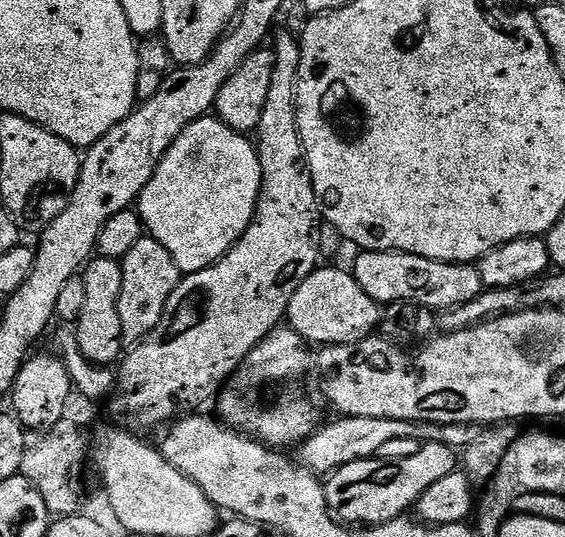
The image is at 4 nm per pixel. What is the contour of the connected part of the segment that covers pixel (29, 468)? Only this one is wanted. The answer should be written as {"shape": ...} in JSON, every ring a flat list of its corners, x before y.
{"shape":[[71,419,56,423,56,427,31,436,26,442,24,463,21,476,32,483,36,491,40,491,40,499,48,507,55,518,68,517,79,512,78,504,82,501,82,489,73,485,74,476,82,469,82,464,88,461,88,437,82,434,82,429]]}

